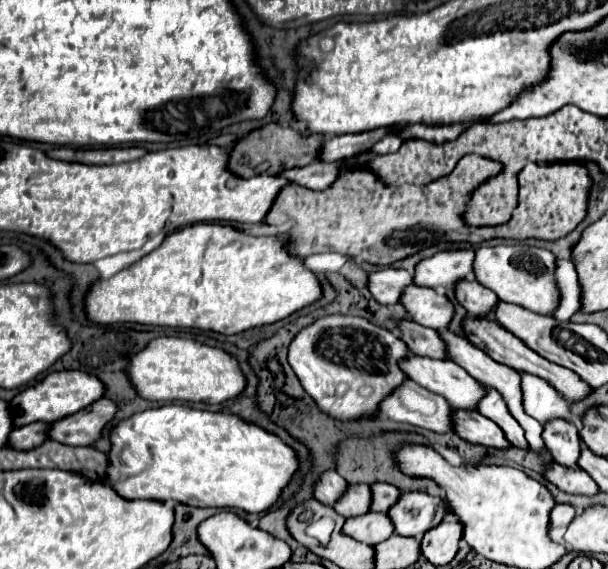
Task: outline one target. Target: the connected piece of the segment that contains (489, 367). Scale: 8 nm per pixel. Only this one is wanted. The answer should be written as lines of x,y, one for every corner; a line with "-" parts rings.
446,329
440,331
440,337
446,341
448,357
450,357
454,363
458,363
460,367
464,367
474,379
478,379
480,383
484,383
484,385
496,389
496,391
504,397
504,401
506,401
506,405
508,405
508,411
512,413
512,417
514,417
514,419
522,425
522,429
526,431
526,439
528,439
528,443
530,443
530,449
536,451
536,453
544,453
544,451
546,451
544,439
542,439
544,425
538,423
536,419
532,419
530,415
526,415
526,411
524,411
524,405
522,405
522,387
520,387
520,379
522,379
520,371
516,371
516,369
512,369
512,367
508,367
508,365
504,365
504,363
496,363
492,357
488,357
484,351
480,351
480,349
478,349
476,345
472,345
468,339
458,337
458,335
454,335
454,333
446,331

